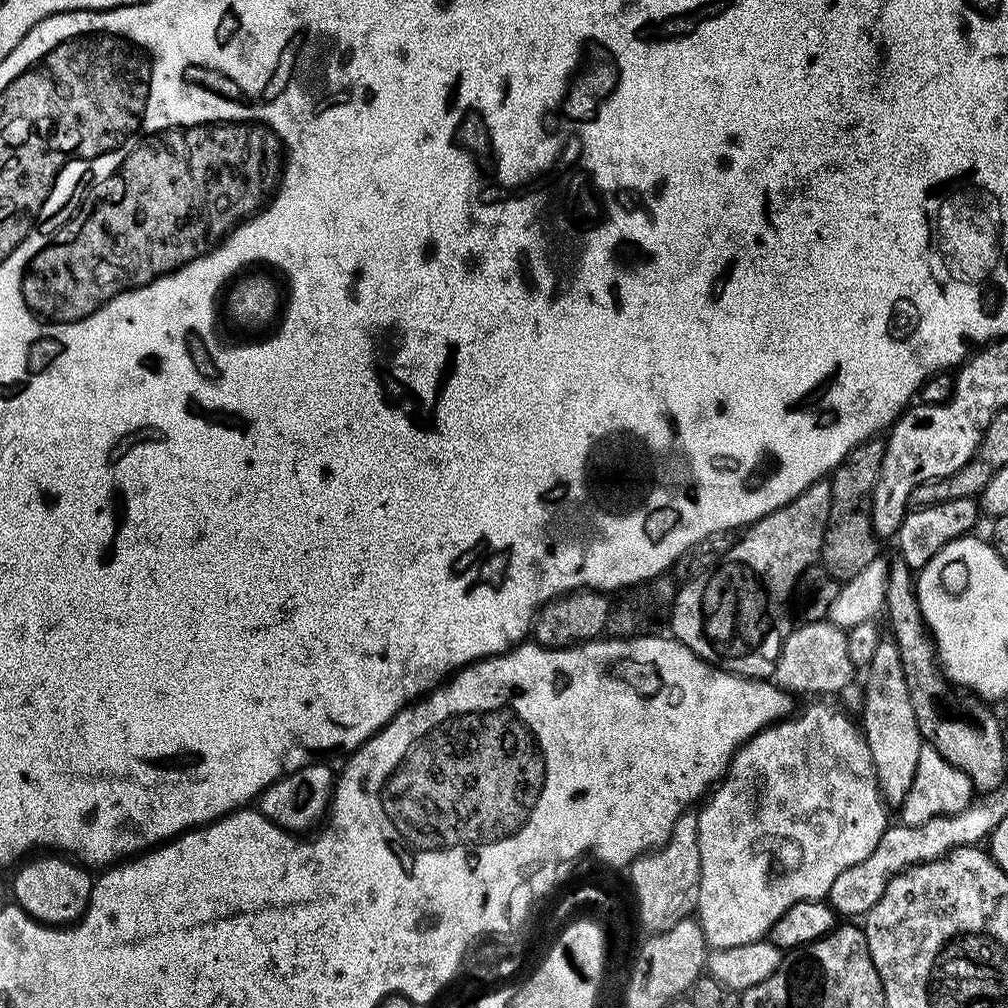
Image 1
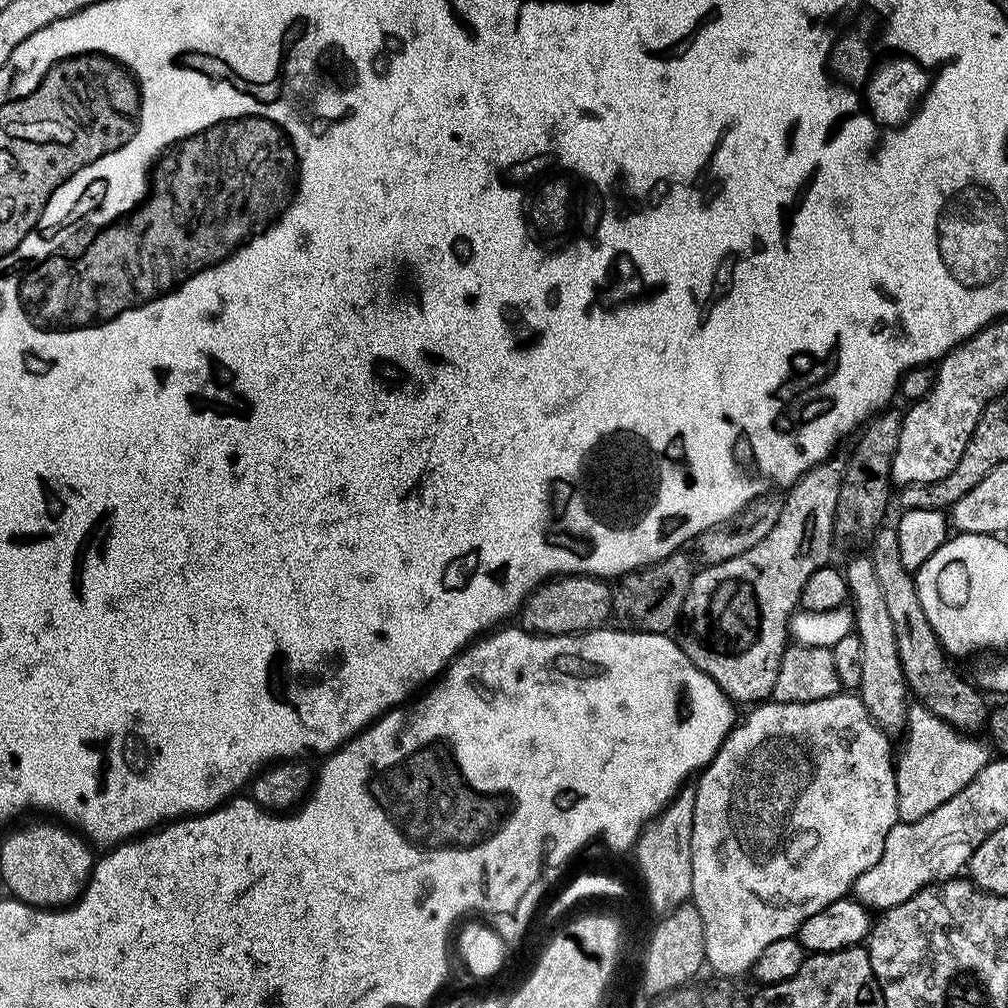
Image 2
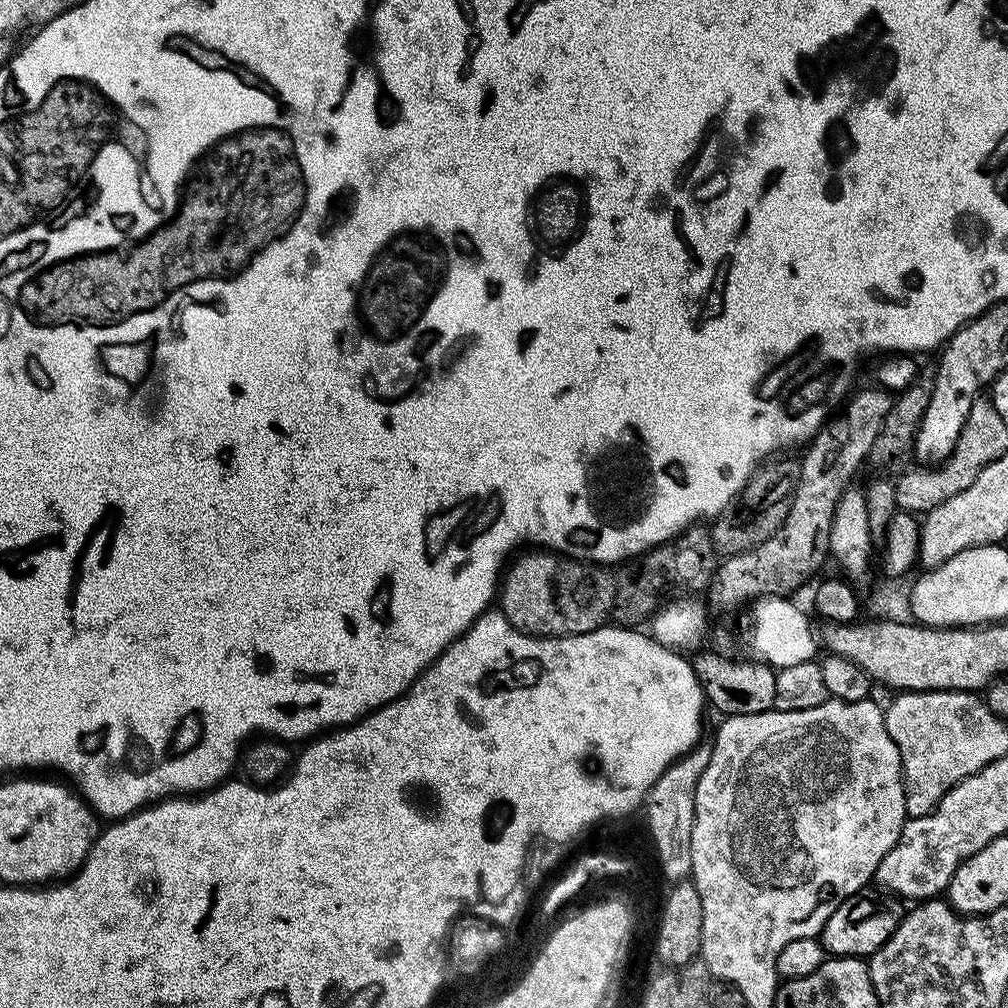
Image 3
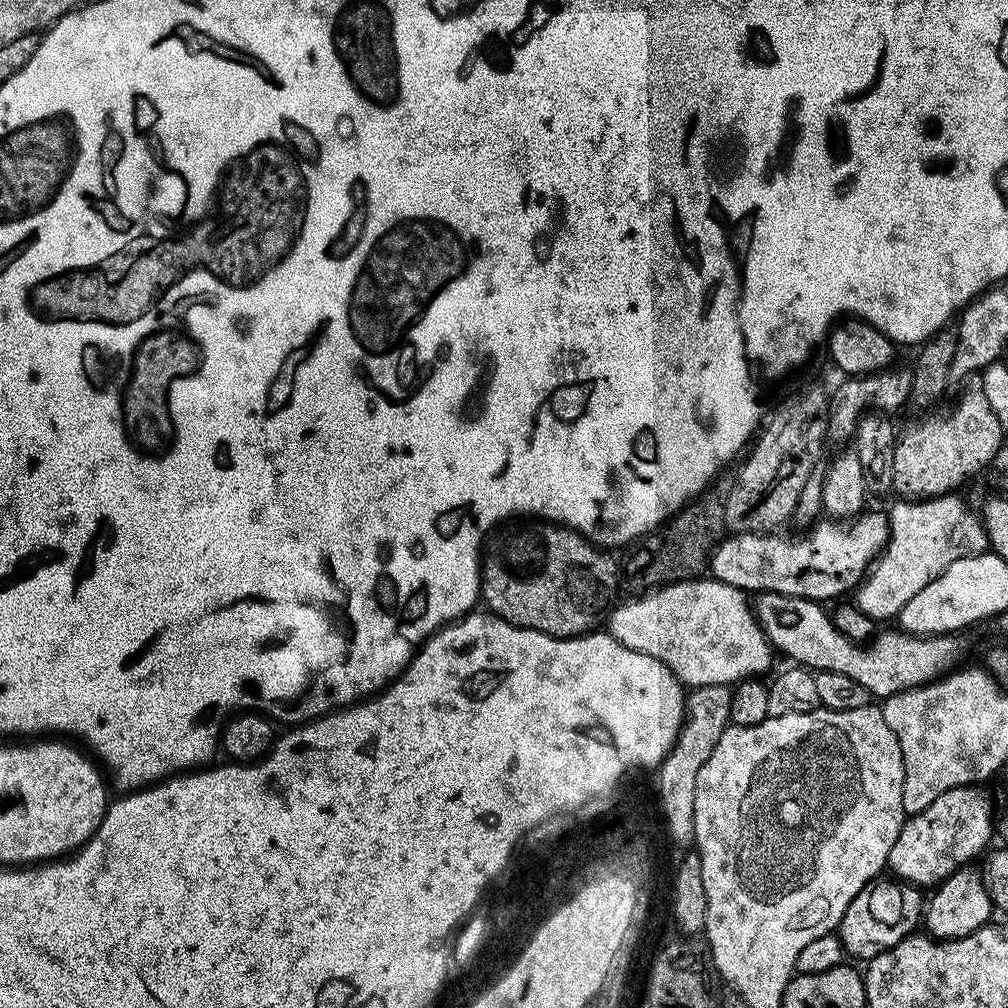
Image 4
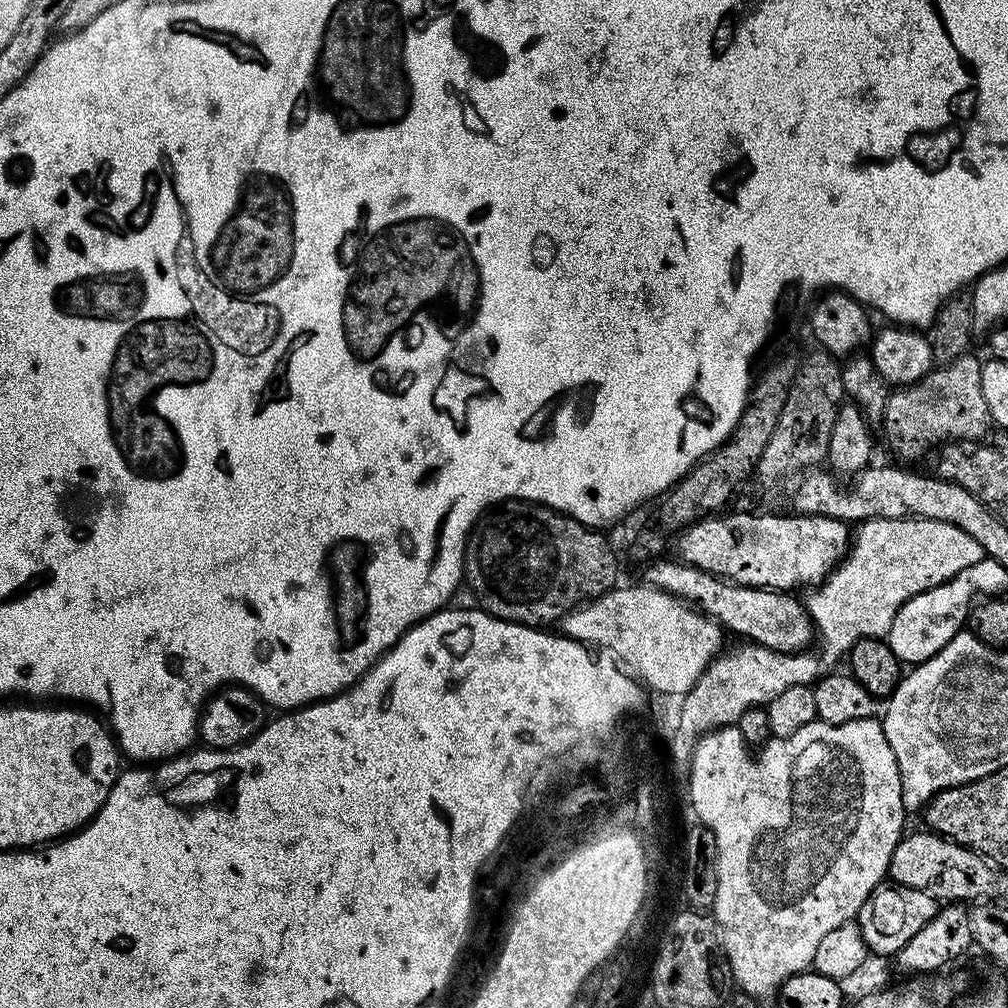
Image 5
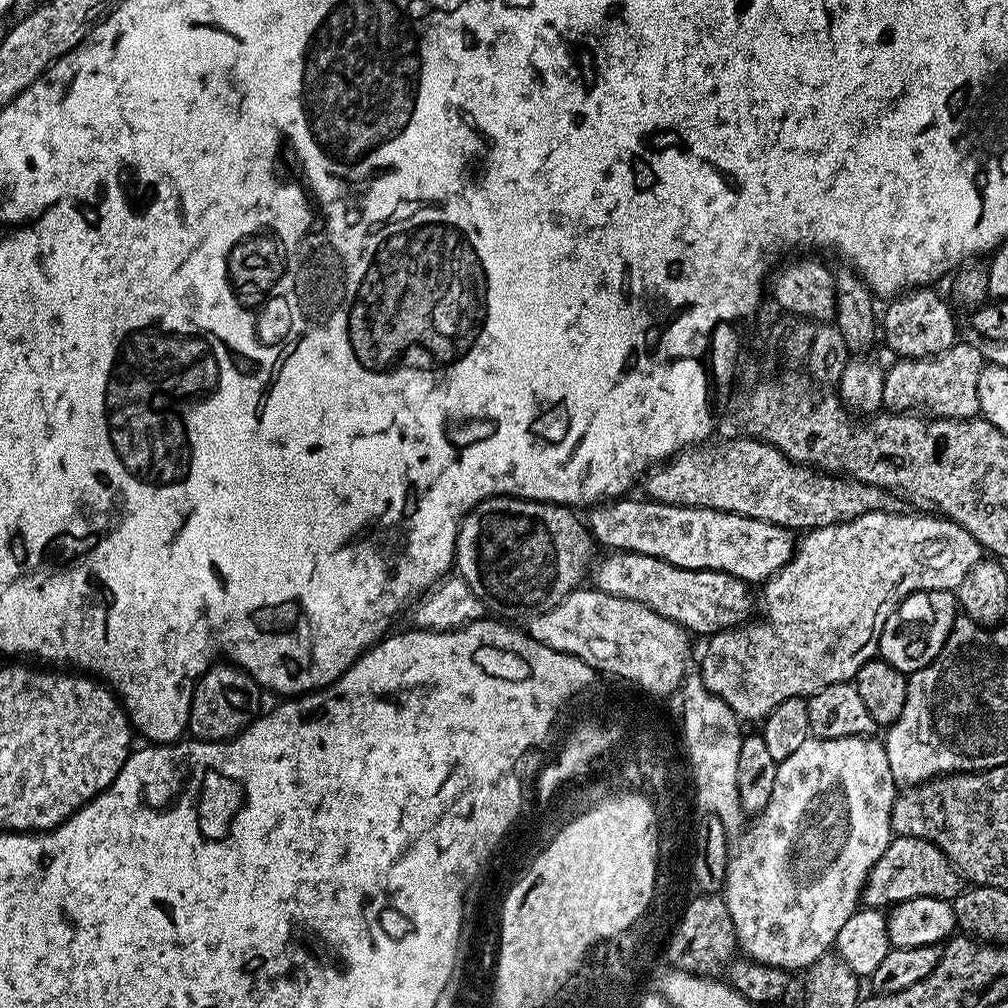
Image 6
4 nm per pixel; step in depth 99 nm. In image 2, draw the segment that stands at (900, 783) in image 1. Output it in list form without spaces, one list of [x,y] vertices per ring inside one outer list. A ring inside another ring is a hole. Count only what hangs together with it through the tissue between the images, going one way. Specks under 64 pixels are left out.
[[[860,554],[843,569],[848,580],[850,606],[854,611],[854,633],[861,639],[862,678],[858,687],[860,700],[866,706],[872,720],[889,737],[896,738],[908,726],[910,693],[906,674],[902,674],[902,662],[898,658],[898,642],[894,638],[894,626],[886,606],[882,585],[874,575],[874,566],[867,555]]]

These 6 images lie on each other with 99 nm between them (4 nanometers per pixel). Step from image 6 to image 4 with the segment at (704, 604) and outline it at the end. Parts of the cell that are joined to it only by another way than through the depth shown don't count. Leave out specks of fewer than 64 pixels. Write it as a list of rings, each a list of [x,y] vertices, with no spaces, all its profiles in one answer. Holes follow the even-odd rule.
[[[762,592],[755,597],[754,611],[760,628],[777,653],[789,656],[789,661],[809,670],[846,675],[866,689],[869,697],[887,698],[911,688],[921,688],[933,680],[947,676],[961,663],[964,648],[960,636],[913,636],[910,632],[877,631],[871,640],[857,642],[846,638],[834,626],[831,615],[824,612],[823,603],[801,596],[783,596],[777,592]]]

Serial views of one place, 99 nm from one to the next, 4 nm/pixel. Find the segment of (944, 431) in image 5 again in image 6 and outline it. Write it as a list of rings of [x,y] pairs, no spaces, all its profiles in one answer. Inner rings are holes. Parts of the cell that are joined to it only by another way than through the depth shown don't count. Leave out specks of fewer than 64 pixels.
[[[957,342],[953,348],[937,356],[927,356],[925,360],[900,358],[895,363],[884,373],[883,407],[889,413],[919,410],[941,420],[970,420],[980,416],[978,374],[982,374],[986,361],[979,347]]]

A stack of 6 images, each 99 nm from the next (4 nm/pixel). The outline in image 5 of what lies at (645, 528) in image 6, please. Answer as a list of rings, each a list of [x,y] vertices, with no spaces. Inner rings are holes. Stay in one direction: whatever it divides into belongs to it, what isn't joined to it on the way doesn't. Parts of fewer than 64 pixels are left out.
[[[736,512],[733,516],[729,514],[717,514],[708,517],[706,520],[699,520],[696,524],[689,524],[679,533],[680,536],[680,556],[679,559],[685,564],[691,564],[694,568],[701,568],[703,572],[710,572],[713,576],[721,577],[733,584],[749,584],[751,588],[774,588],[777,590],[797,590],[803,584],[808,586],[819,586],[824,579],[832,572],[832,569],[845,559],[850,547],[850,528],[845,521],[835,520],[829,516],[802,516],[791,514],[792,516],[751,516],[748,512]]]

